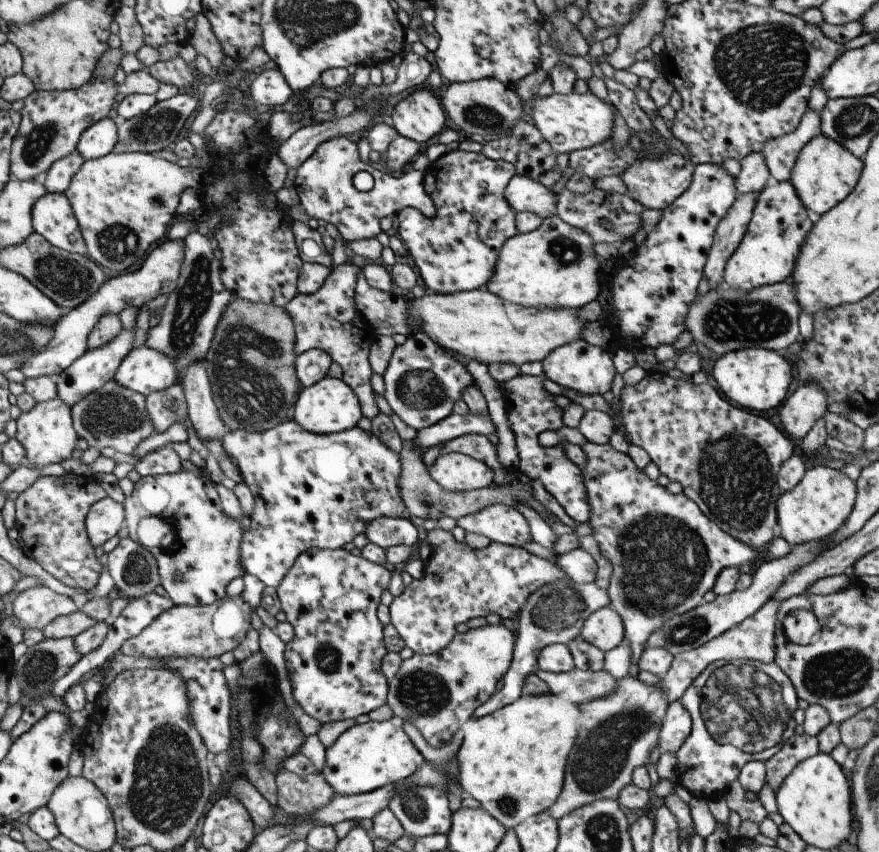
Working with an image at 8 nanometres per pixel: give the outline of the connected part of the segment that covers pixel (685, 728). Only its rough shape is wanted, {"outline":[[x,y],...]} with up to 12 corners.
{"outline":[[669,703],[658,732],[660,754],[677,752],[690,733],[690,716]]}

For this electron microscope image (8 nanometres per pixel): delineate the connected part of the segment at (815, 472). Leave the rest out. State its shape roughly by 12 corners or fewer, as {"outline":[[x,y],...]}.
{"outline":[[812,466],[775,502],[776,535],[789,547],[835,533],[856,486]]}

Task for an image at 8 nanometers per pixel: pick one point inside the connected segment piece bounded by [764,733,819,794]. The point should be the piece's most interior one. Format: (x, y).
(797, 747)

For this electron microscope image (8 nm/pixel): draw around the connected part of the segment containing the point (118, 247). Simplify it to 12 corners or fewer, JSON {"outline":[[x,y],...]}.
{"outline":[[87,160],[64,193],[89,257],[129,270],[204,168]]}

